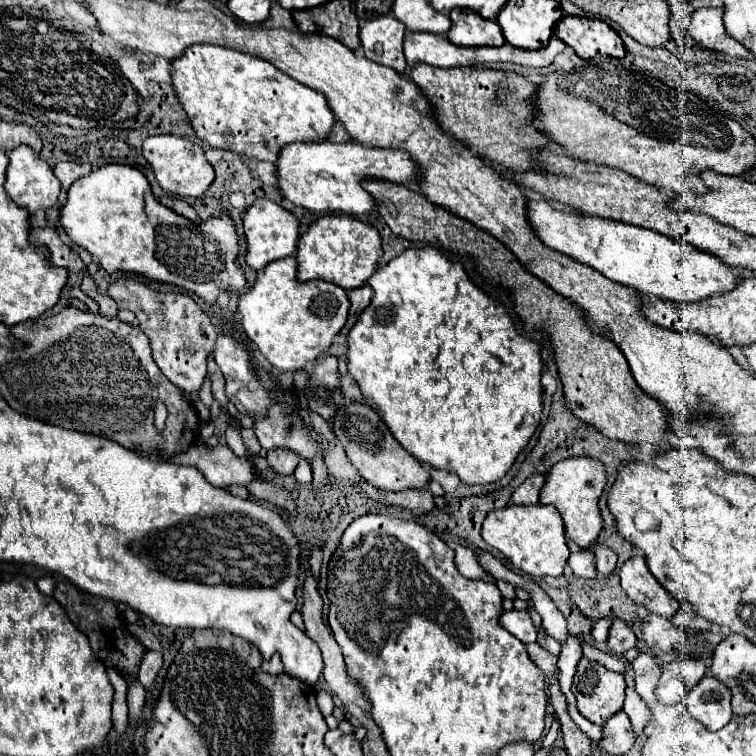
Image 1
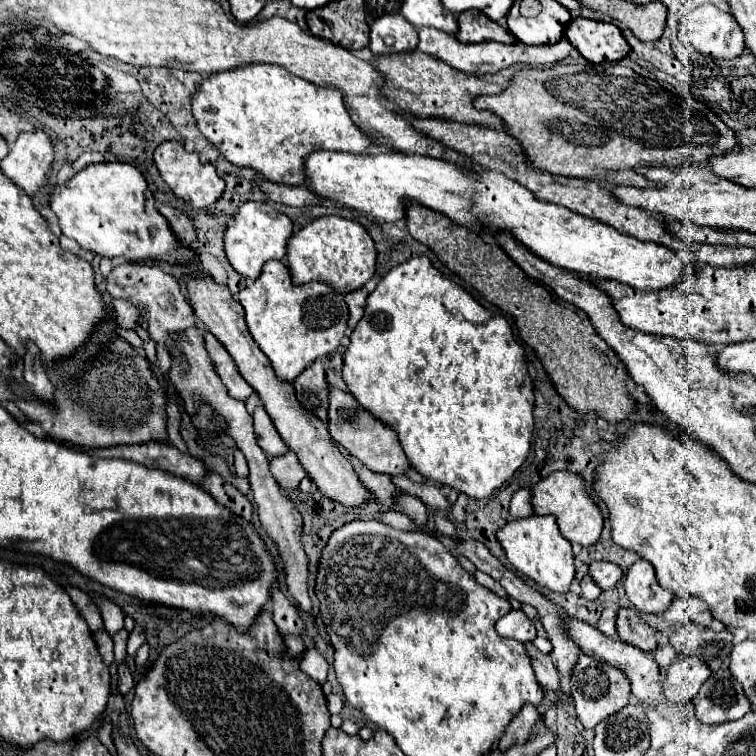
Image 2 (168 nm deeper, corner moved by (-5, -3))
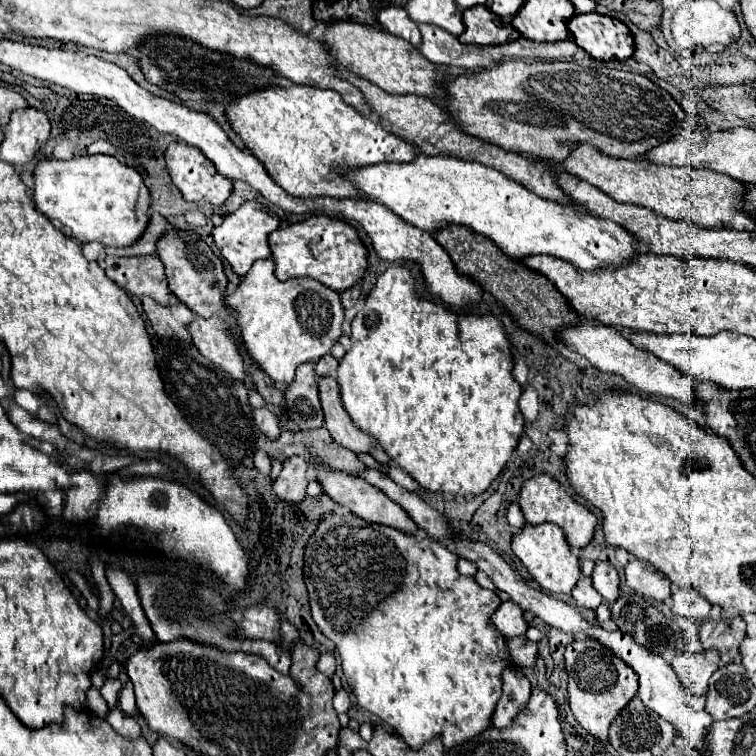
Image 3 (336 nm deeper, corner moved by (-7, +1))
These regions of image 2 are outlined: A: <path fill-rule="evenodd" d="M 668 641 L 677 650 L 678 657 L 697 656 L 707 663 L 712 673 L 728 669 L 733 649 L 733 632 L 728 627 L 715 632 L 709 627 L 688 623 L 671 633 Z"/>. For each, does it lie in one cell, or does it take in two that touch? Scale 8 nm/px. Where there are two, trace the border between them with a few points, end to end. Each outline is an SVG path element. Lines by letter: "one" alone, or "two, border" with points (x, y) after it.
A: one

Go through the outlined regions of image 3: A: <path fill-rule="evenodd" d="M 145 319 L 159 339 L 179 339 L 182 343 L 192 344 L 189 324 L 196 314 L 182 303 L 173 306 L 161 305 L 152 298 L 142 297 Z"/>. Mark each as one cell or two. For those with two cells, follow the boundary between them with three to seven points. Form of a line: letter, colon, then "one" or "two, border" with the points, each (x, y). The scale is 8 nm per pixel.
A: one

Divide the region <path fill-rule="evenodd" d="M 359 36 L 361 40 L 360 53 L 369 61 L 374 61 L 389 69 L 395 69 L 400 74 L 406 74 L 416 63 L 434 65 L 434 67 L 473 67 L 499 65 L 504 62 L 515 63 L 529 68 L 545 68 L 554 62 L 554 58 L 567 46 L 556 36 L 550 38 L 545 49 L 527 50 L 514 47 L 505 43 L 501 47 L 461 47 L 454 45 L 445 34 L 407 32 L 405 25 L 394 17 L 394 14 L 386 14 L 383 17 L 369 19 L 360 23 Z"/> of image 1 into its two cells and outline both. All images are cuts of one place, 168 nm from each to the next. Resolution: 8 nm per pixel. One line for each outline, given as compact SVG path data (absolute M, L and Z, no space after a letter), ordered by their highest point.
M394 14L360 23L360 53L369 61L406 74L408 68L403 52L405 32L405 25Z
M405 32L403 52L407 61L408 70L416 63L425 63L434 65L434 67L451 68L451 67L473 67L479 68L481 66L499 65L504 62L515 63L529 68L545 68L554 62L554 58L560 54L567 46L562 40L557 39L556 36L550 38L550 42L545 49L527 50L514 47L510 43L505 43L501 47L461 47L454 45L447 39L445 34L435 35L434 33L414 33Z

